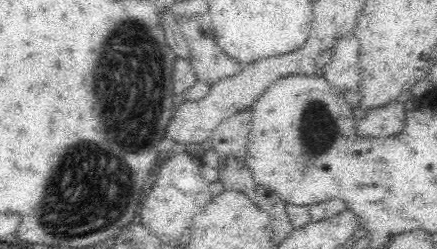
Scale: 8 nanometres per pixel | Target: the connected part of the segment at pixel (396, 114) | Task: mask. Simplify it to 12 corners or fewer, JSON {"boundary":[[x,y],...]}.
{"boundary":[[393,101],[358,115],[356,134],[391,138],[407,111]]}

